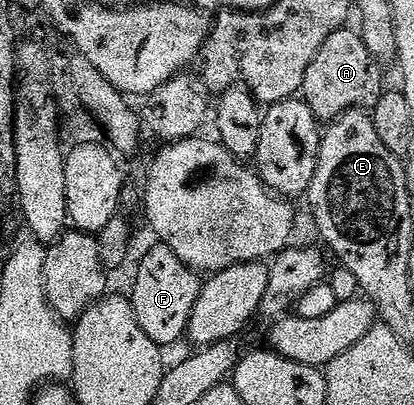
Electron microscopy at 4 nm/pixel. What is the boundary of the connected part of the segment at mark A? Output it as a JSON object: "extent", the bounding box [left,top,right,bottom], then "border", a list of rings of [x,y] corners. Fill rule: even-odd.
{"extent":[301,27,384,123],"border":[[[347,27],[336,31],[328,35],[328,39],[324,39],[324,47],[316,51],[316,59],[312,59],[308,75],[304,75],[301,100],[322,123],[332,122],[341,113],[353,109],[369,110],[384,92],[382,69],[378,65],[381,65],[379,58],[370,54],[357,28]]]}

